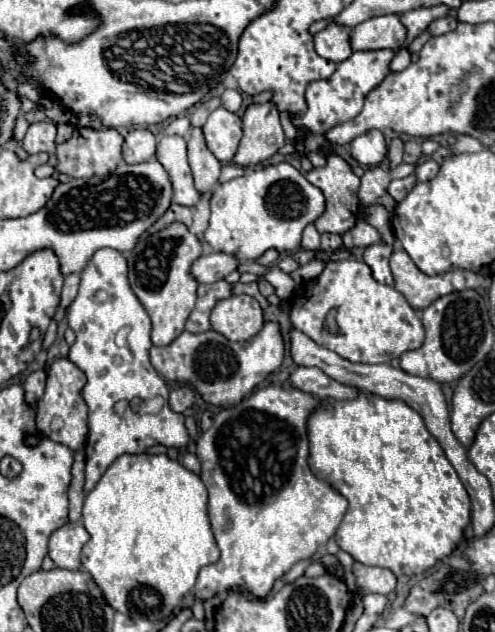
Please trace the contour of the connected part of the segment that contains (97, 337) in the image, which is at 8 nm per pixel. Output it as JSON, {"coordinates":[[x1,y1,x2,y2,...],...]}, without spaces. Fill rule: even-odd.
{"coordinates":[[105,247,105,249,99,249,97,253,93,253,93,257,87,261,85,269,81,271,79,295,75,297,75,301,67,309,67,323,77,335,75,343,69,349,69,359,87,375,87,385,81,391,85,403,89,405,89,437,87,437,87,447,85,447,85,455,87,455,85,493,89,493,97,485,97,481,101,479,105,469,123,453,145,453,153,445,165,445,165,447,175,447,179,451,185,451,185,445,189,441,187,429,183,425,185,417,181,413,175,413,171,407,163,407,169,399,169,389,167,389,165,381,157,375,153,365,149,363,151,341,149,341,147,333,149,333,151,321,149,321,147,311,143,309,143,305,137,301,135,293,129,287,127,261,125,261,121,251],[121,327,135,327,137,341,135,341,133,351,129,347,117,347,115,333],[121,401,127,401,127,403,139,401,139,405,145,401,147,403,147,415,137,415,139,409,135,409,133,405,129,405,129,409,125,409,123,413,117,413,115,405]]}

